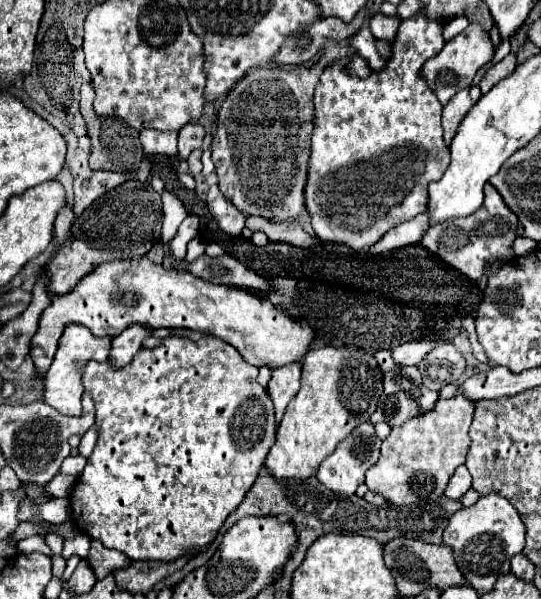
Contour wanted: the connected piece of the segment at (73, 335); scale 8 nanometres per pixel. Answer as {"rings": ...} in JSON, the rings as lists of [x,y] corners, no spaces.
{"rings":[[[67,325],[65,333],[59,341],[59,349],[53,359],[53,365],[47,371],[47,375],[41,379],[45,385],[43,401],[49,403],[51,407],[55,407],[63,415],[79,417],[81,415],[81,395],[83,395],[83,383],[81,383],[83,367],[89,361],[105,361],[109,355],[109,347],[111,347],[109,337],[99,339],[99,337],[93,337],[91,331],[87,331],[87,327],[83,327],[83,325]]]}

